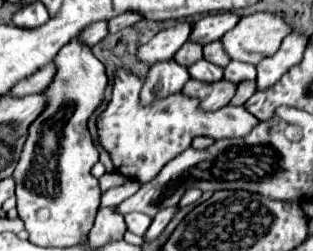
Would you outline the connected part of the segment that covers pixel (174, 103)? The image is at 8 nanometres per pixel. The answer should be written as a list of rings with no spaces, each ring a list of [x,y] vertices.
[[[119,69],[115,73],[113,97],[97,119],[101,145],[109,151],[115,169],[125,177],[131,177],[133,181],[145,183],[147,179],[153,179],[161,171],[161,167],[175,155],[183,153],[191,145],[191,139],[197,135],[207,135],[213,139],[241,137],[249,135],[253,127],[259,125],[255,115],[251,115],[245,107],[227,105],[219,111],[203,111],[195,99],[187,99],[181,93],[141,107],[141,85],[143,79],[137,79],[129,71]]]

